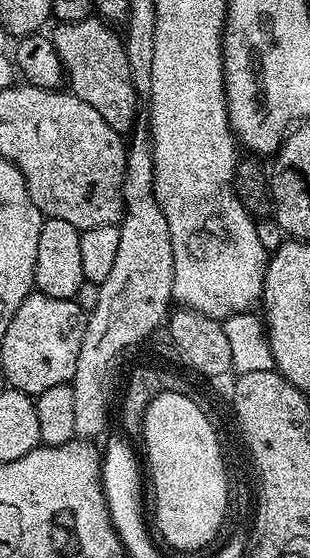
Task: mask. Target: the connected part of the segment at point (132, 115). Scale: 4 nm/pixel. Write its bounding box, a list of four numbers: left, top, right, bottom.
[50,18,138,133]

